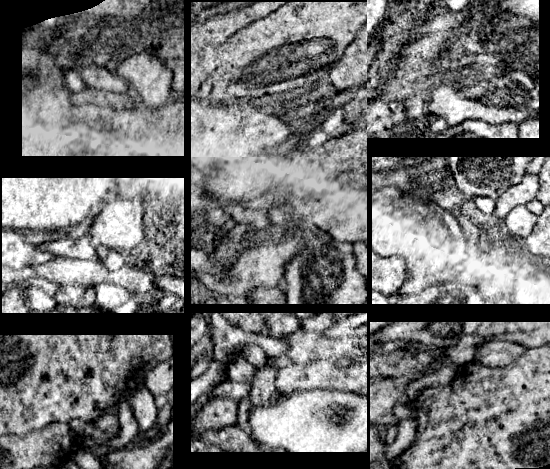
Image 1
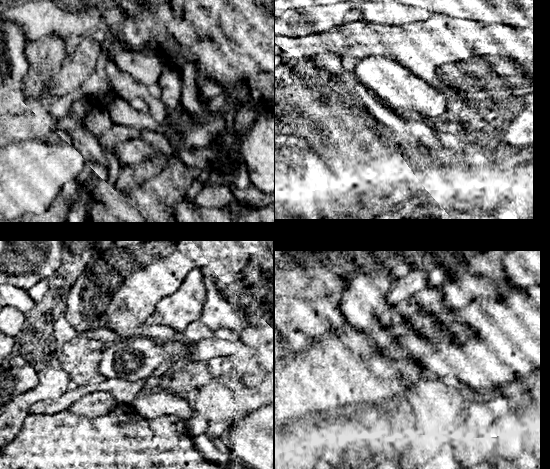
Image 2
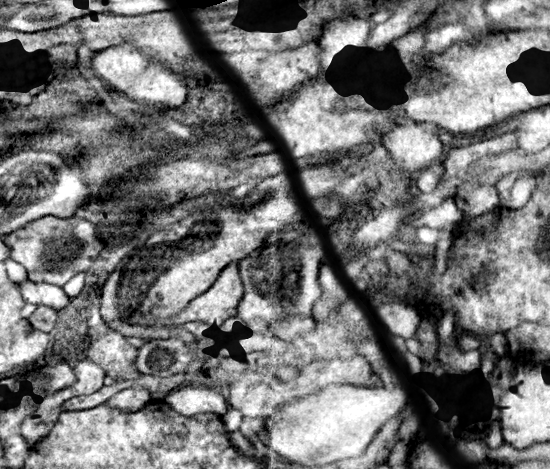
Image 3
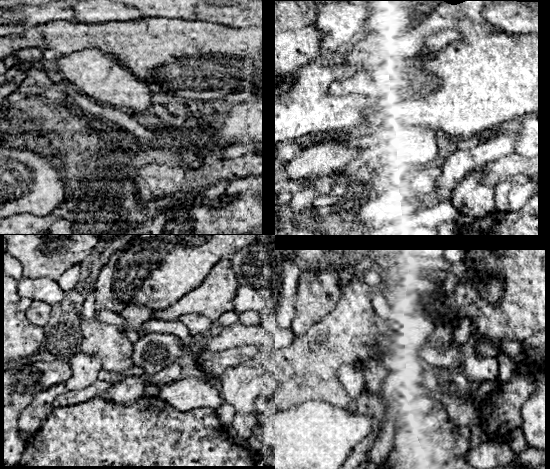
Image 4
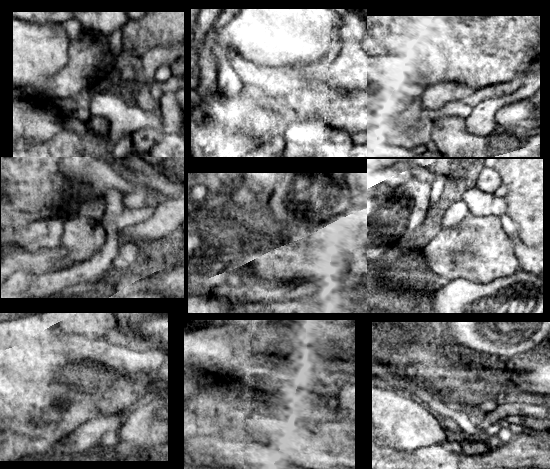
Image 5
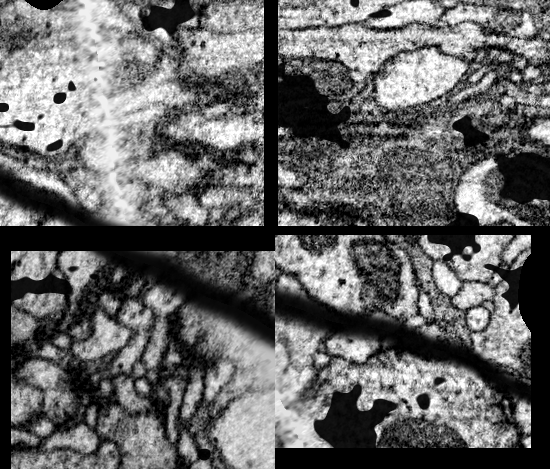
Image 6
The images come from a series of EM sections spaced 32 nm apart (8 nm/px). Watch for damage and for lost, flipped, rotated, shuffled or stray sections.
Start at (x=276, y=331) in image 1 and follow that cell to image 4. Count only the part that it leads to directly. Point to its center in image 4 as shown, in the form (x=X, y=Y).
(x=316, y=292)

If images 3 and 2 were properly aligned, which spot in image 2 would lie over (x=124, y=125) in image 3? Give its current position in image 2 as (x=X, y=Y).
(x=390, y=130)

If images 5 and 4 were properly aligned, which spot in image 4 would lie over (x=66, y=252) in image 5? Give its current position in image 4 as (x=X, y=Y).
(x=488, y=178)

